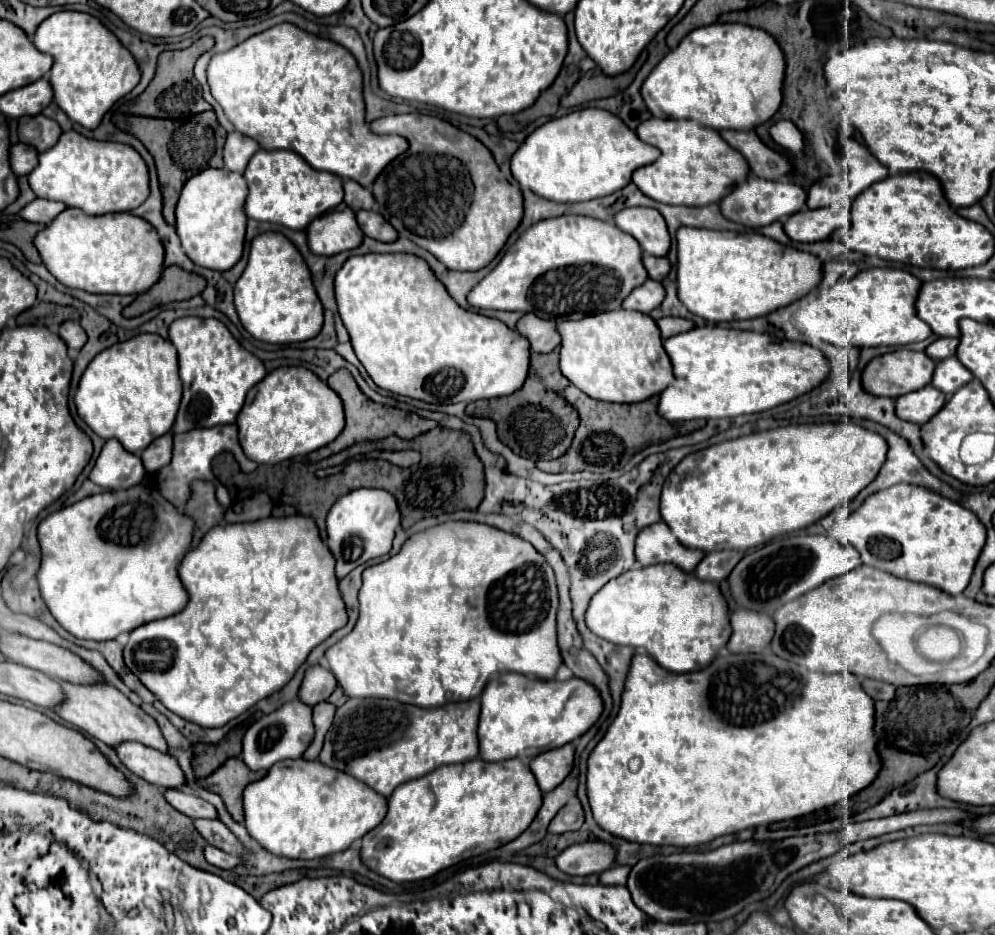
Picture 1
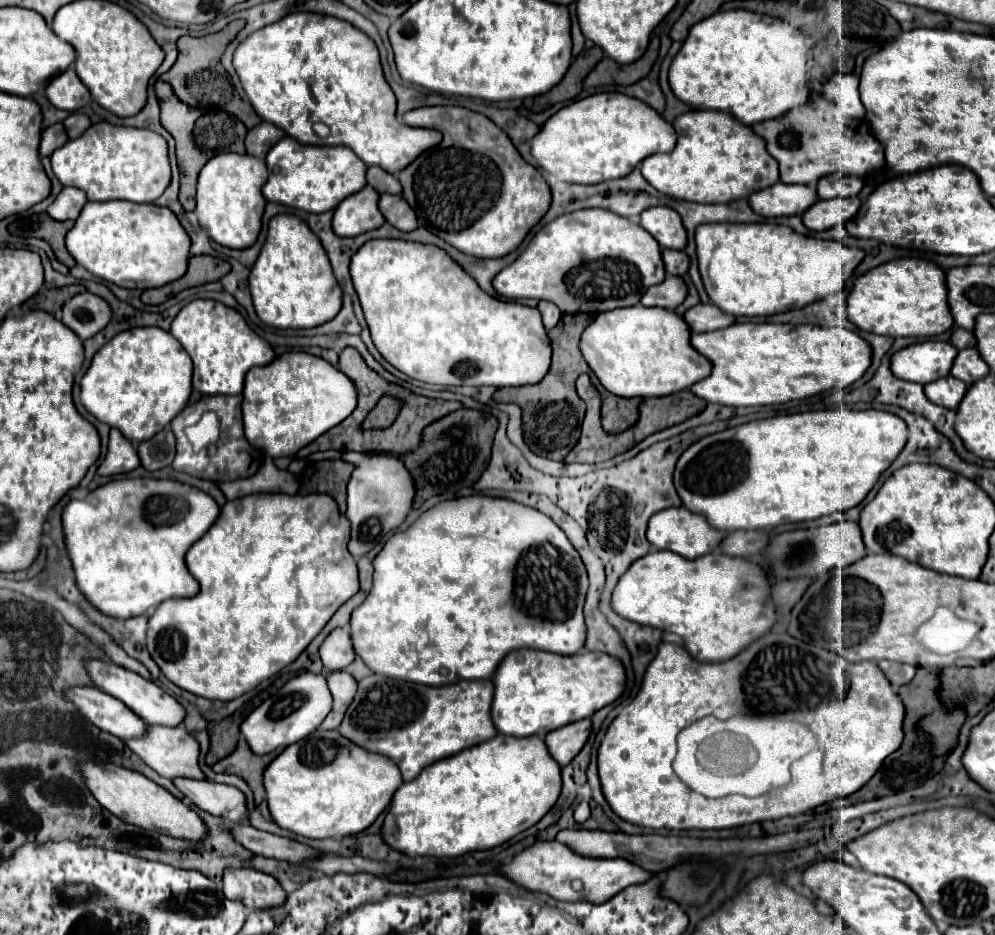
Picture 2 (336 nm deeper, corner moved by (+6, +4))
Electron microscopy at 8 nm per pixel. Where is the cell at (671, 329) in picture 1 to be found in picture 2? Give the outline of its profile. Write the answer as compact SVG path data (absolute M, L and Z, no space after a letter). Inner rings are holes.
M697 304L697 306L689 308L683 314L683 320L687 322L687 326L689 326L689 330L693 334L697 334L697 332L711 332L711 330L725 328L725 326L729 326L729 324L735 322L733 316L723 314L713 304Z

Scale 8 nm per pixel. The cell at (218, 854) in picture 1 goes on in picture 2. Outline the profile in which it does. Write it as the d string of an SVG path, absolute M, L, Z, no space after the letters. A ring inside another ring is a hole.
M225 868L223 892L229 900L241 900L247 908L271 908L287 896L273 876L253 868Z

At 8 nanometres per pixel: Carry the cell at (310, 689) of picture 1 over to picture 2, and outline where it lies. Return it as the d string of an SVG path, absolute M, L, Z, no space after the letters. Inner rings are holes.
M337 628L333 630L325 642L319 648L319 658L323 662L323 666L331 672L335 670L345 670L353 660L353 646L349 642L349 630L347 628Z

